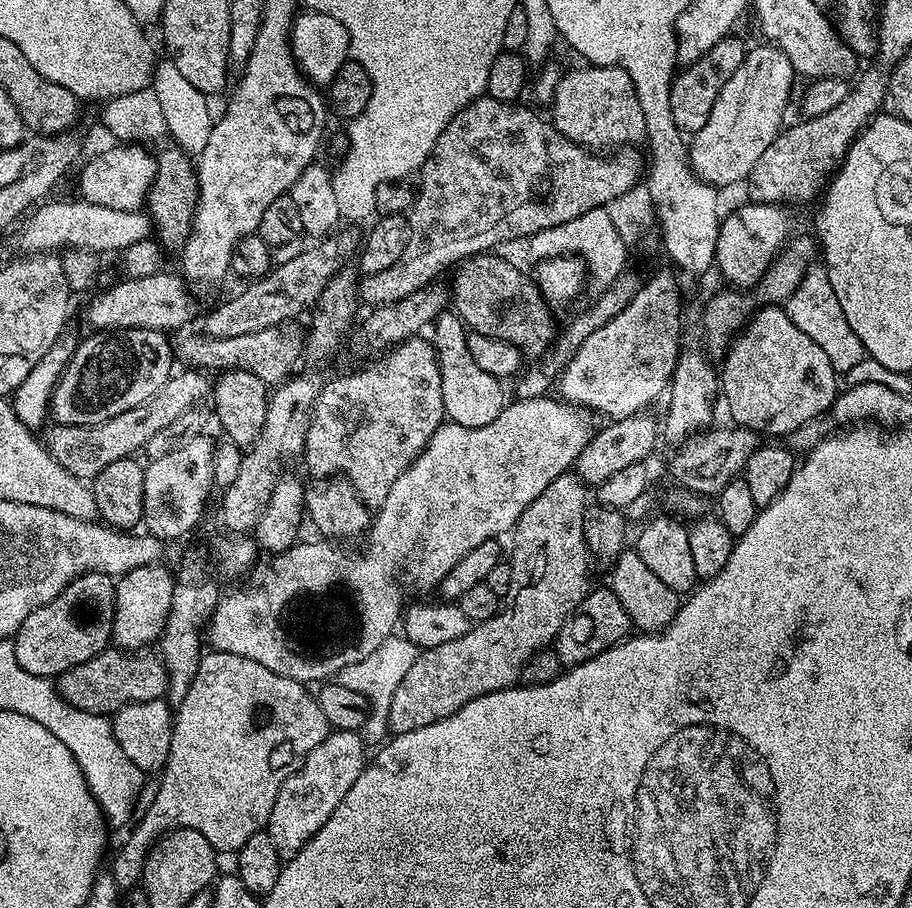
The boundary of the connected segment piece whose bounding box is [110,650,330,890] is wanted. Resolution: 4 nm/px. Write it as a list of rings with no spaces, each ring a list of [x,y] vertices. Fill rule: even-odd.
[[[215,650],[209,651],[209,653],[209,656],[208,653],[201,655],[200,665],[194,674],[194,682],[190,684],[186,698],[175,709],[172,737],[170,738],[170,754],[158,776],[160,785],[157,786],[156,793],[153,794],[152,801],[149,802],[148,809],[144,812],[144,817],[140,821],[138,821],[139,819],[135,821],[136,829],[125,838],[124,845],[112,856],[110,874],[114,878],[117,889],[131,890],[137,887],[141,883],[144,864],[148,860],[148,853],[151,852],[152,845],[166,833],[176,832],[179,828],[188,828],[192,832],[202,834],[202,838],[206,838],[206,842],[210,842],[210,846],[215,848],[217,853],[235,854],[239,852],[242,846],[246,846],[248,839],[254,838],[254,834],[267,829],[270,810],[274,810],[274,798],[278,798],[278,790],[282,786],[282,782],[286,782],[286,778],[290,778],[300,769],[302,762],[306,762],[310,750],[314,750],[314,746],[322,743],[330,731],[326,714],[322,714],[315,695],[311,691],[308,693],[309,689],[305,685],[299,684],[294,678],[282,678],[282,674],[274,674],[274,670],[266,670],[266,666],[258,666],[258,662],[250,662],[250,658],[242,658],[238,654]]]

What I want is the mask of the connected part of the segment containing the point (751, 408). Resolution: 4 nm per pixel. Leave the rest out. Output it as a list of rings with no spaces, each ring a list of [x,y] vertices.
[[[780,306],[757,307],[748,323],[731,341],[722,363],[722,400],[728,403],[728,412],[732,415],[731,423],[768,438],[791,437],[792,432],[801,428],[803,424],[809,424],[811,420],[820,420],[823,412],[825,415],[831,409],[838,395],[838,373],[825,351],[809,335],[798,330],[785,309]]]

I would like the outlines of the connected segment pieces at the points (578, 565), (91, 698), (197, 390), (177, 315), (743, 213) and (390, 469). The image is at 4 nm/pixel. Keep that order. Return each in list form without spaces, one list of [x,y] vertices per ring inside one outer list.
[[[565,474],[554,478],[554,482],[550,482],[550,486],[546,486],[546,490],[542,490],[542,494],[538,494],[530,506],[526,506],[510,536],[513,548],[510,557],[512,585],[499,613],[488,620],[473,623],[468,632],[462,634],[462,638],[423,649],[417,655],[414,666],[406,670],[406,678],[398,682],[398,690],[394,690],[394,699],[390,702],[388,726],[393,733],[422,730],[422,726],[450,718],[450,714],[462,710],[462,706],[474,698],[513,687],[521,679],[521,672],[529,658],[555,641],[558,630],[562,630],[562,622],[566,622],[566,618],[590,591],[590,553],[584,537],[584,509],[589,504],[590,492],[584,481],[575,474]]]
[[[109,646],[94,658],[90,658],[55,677],[56,693],[70,706],[74,706],[78,710],[86,710],[86,714],[98,714],[107,717],[111,717],[118,710],[122,710],[122,706],[127,704],[161,699],[168,691],[168,675],[164,669],[164,661],[156,654],[144,655],[148,654],[137,654],[132,650],[121,650],[115,646]]]
[[[180,371],[165,382],[149,400],[130,410],[122,410],[122,414],[114,414],[114,418],[106,422],[86,426],[61,424],[53,427],[53,432],[46,437],[48,452],[78,479],[85,482],[95,480],[98,474],[102,474],[102,470],[106,470],[106,466],[110,466],[110,462],[127,460],[136,451],[140,452],[160,430],[166,430],[175,419],[182,418],[186,410],[197,407],[203,401],[200,400],[203,396],[209,395],[210,380],[204,377],[207,375],[203,371]]]
[[[161,270],[146,278],[121,279],[121,284],[108,289],[93,302],[88,320],[96,330],[118,328],[158,328],[173,330],[192,320],[192,296],[183,275]]]
[[[756,204],[752,208],[740,208],[723,217],[716,243],[715,267],[729,280],[729,285],[740,290],[751,289],[764,277],[764,271],[780,254],[781,247],[793,235],[789,209],[778,204]]]
[[[423,335],[411,337],[407,341],[407,348],[408,384],[395,388],[391,378],[380,368],[366,368],[350,376],[340,376],[337,380],[329,379],[314,402],[310,430],[306,430],[302,461],[313,472],[311,475],[316,478],[341,476],[350,481],[360,501],[370,510],[386,502],[386,494],[390,494],[390,486],[398,482],[398,474],[405,472],[408,465],[416,461],[416,455],[430,442],[434,430],[438,430],[446,420],[439,362],[431,339]]]

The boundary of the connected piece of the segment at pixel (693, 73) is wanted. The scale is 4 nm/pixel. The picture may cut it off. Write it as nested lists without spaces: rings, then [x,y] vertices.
[[[733,34],[722,38],[718,46],[714,46],[708,53],[702,54],[698,62],[681,67],[677,71],[670,90],[670,110],[674,114],[674,122],[685,134],[695,134],[710,122],[710,110],[714,110],[714,102],[718,94],[722,94],[722,86],[730,82],[730,77],[738,66],[742,66],[746,44]]]

